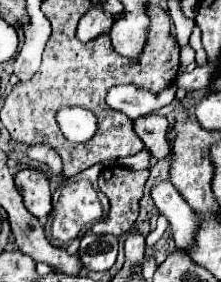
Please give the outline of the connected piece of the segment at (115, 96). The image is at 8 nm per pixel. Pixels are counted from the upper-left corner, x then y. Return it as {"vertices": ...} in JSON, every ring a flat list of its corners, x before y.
{"vertices":[[116,85,108,91,106,103,112,109,126,113,130,119,138,119,162,109,164,105,170,105,174,101,174,93,176,93,174,85,160,91,158,95,134,85]]}

